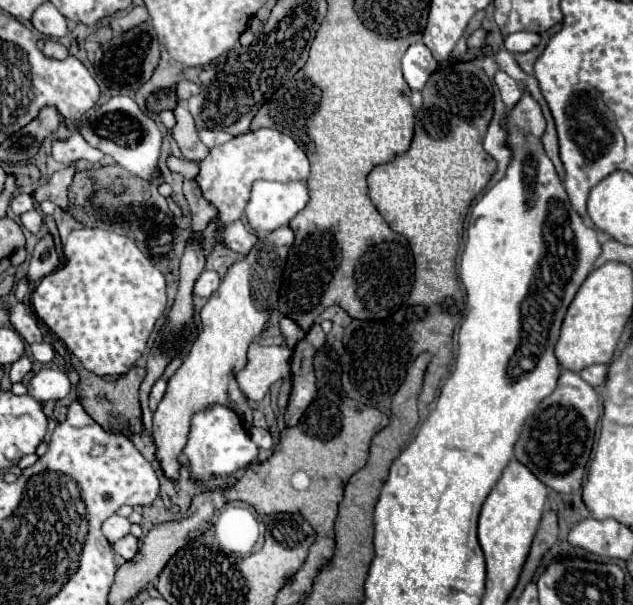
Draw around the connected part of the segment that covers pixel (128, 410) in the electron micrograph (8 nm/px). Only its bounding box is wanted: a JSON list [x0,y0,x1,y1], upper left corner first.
[72,356,146,436]

